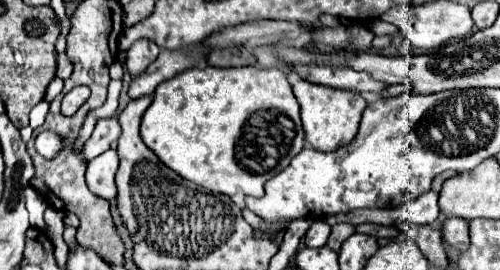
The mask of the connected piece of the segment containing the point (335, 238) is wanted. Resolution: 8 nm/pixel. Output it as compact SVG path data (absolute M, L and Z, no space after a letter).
M338 223L332 227L332 233L330 233L330 239L328 239L328 245L334 249L334 251L340 251L340 245L356 231L356 227L352 223Z

